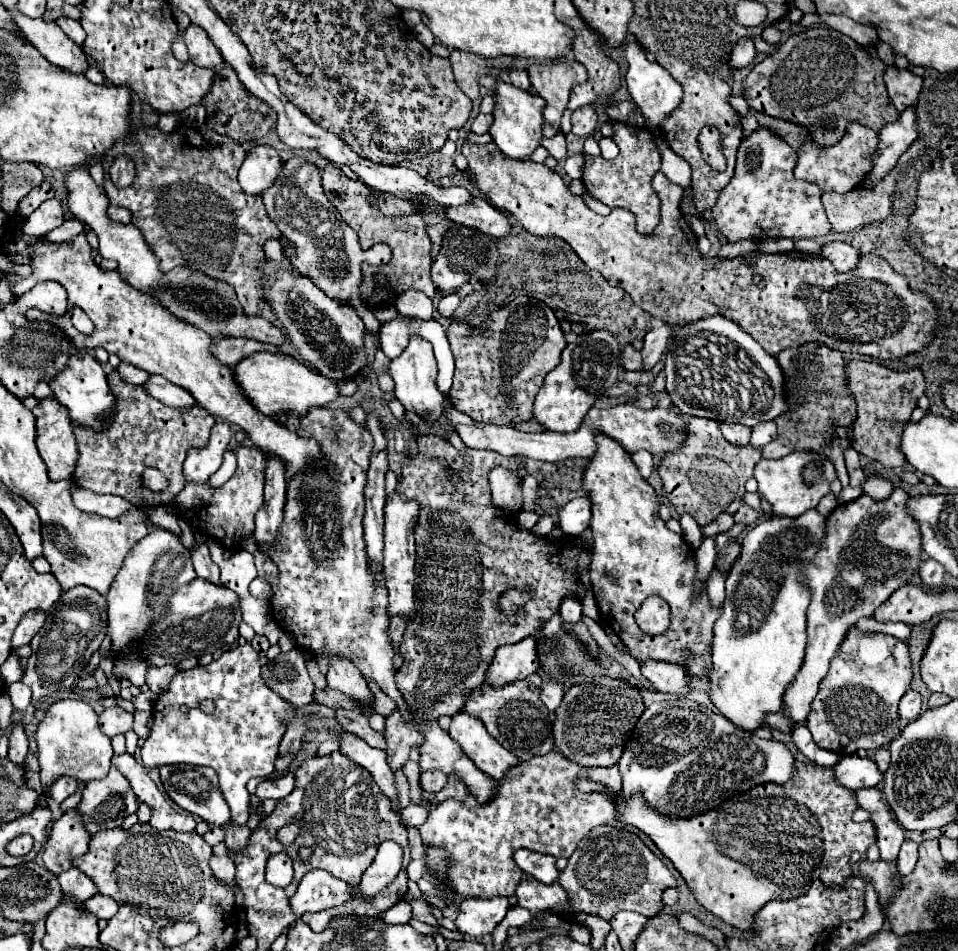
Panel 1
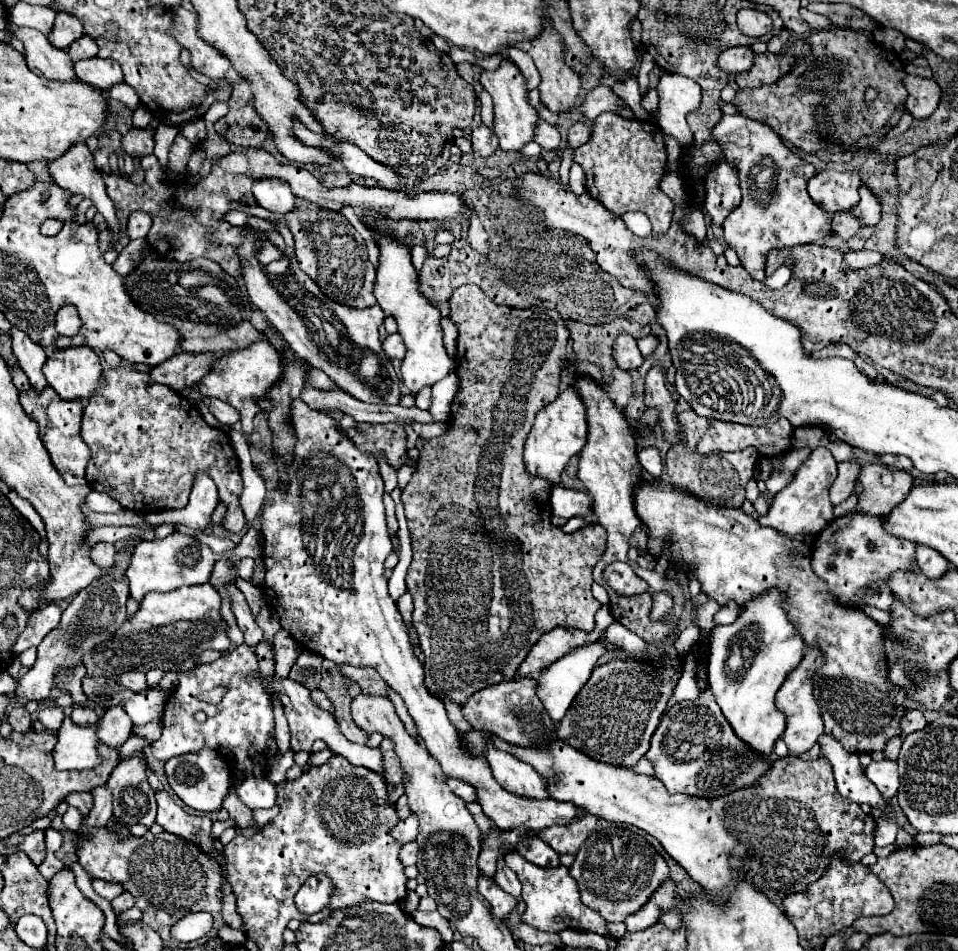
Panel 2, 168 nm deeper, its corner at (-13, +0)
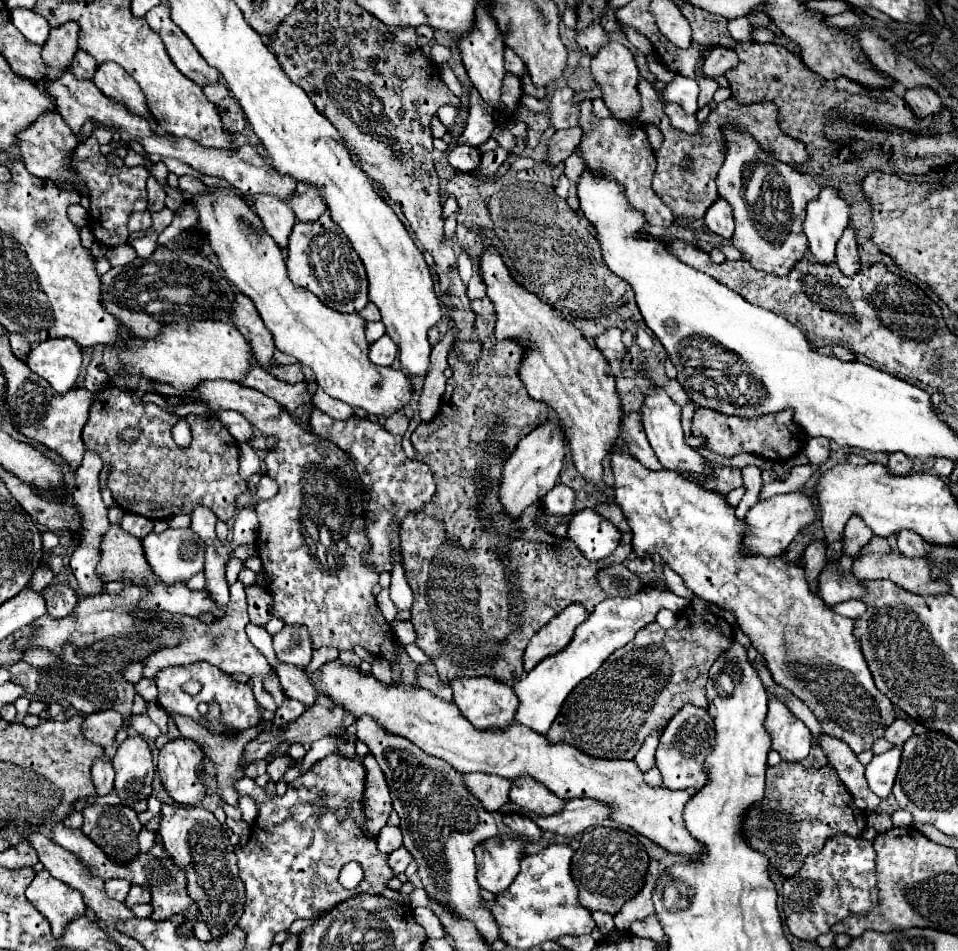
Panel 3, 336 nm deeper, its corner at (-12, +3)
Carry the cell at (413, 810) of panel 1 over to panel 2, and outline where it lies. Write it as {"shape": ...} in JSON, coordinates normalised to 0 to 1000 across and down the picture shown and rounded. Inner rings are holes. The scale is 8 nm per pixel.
{"shape":[[[427,857],[423,863],[416,863],[414,870],[410,870],[410,880],[416,886],[427,886],[435,880],[435,874],[437,874],[437,861],[435,857]]]}

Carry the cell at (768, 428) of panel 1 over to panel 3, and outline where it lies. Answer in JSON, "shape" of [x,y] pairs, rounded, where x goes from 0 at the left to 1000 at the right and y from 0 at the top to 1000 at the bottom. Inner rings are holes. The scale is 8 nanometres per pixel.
{"shape":[[[727,429],[722,440],[722,456],[737,461],[737,471],[754,477],[754,479],[768,479],[775,475],[783,475],[795,479],[806,486],[818,486],[829,477],[837,475],[843,458],[841,454],[829,444],[827,431],[820,429],[818,433],[808,433],[802,437],[791,440],[772,440],[772,437],[758,437],[743,429]]]}

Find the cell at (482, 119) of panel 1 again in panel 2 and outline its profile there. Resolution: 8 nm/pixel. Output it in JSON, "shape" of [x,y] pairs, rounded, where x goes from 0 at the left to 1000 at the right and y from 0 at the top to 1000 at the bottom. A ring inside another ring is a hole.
{"shape":[[[502,129],[498,136],[494,136],[492,150],[494,150],[494,165],[508,165],[519,157],[521,146],[513,134]]]}

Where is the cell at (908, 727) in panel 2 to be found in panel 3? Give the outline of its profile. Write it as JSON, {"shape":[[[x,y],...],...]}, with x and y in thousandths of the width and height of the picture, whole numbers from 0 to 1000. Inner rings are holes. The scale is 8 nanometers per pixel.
{"shape":[[[933,757],[923,770],[923,776],[933,784],[944,784],[944,778],[948,778],[950,774],[952,774],[952,761],[948,757]]]}

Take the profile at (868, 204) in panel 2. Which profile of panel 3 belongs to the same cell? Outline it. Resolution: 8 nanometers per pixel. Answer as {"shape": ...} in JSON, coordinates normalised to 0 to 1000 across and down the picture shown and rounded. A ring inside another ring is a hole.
{"shape":[[[885,238],[875,252],[873,261],[873,278],[881,290],[891,290],[898,284],[898,267],[896,267],[896,257],[894,257],[894,246]]]}

